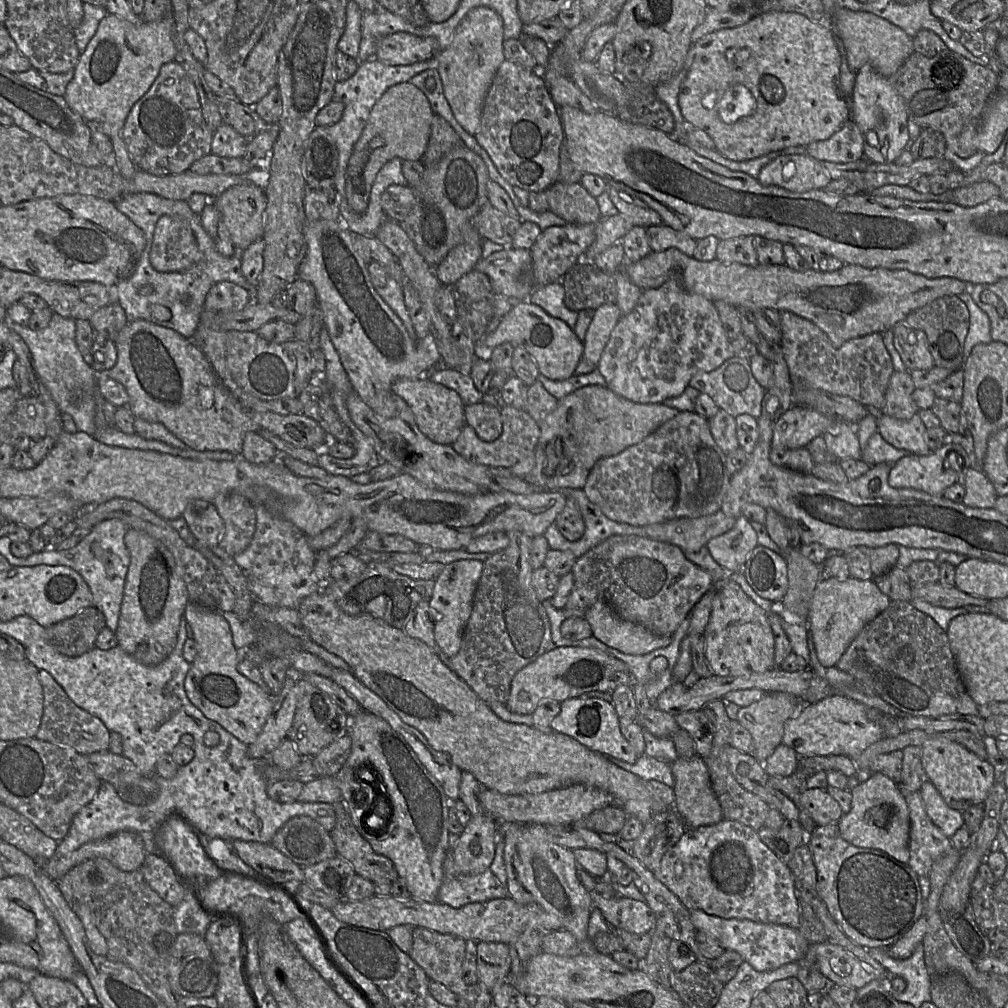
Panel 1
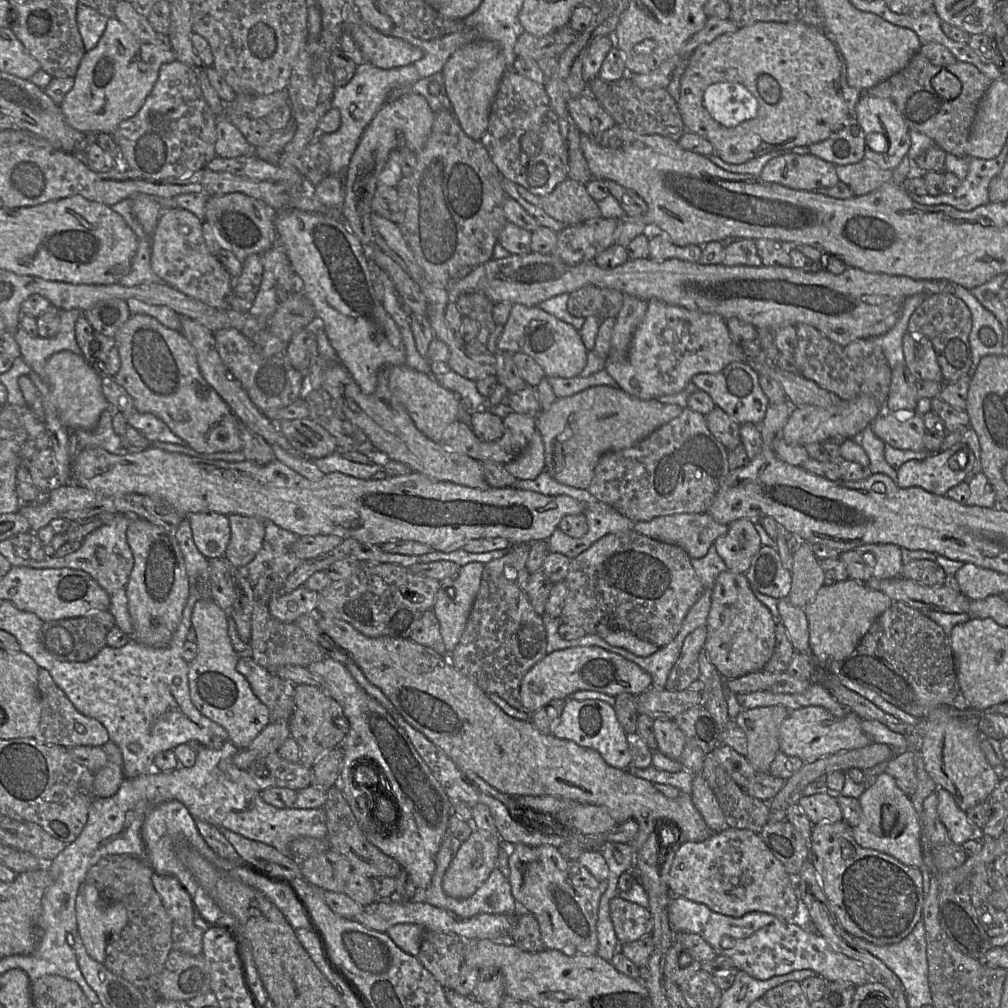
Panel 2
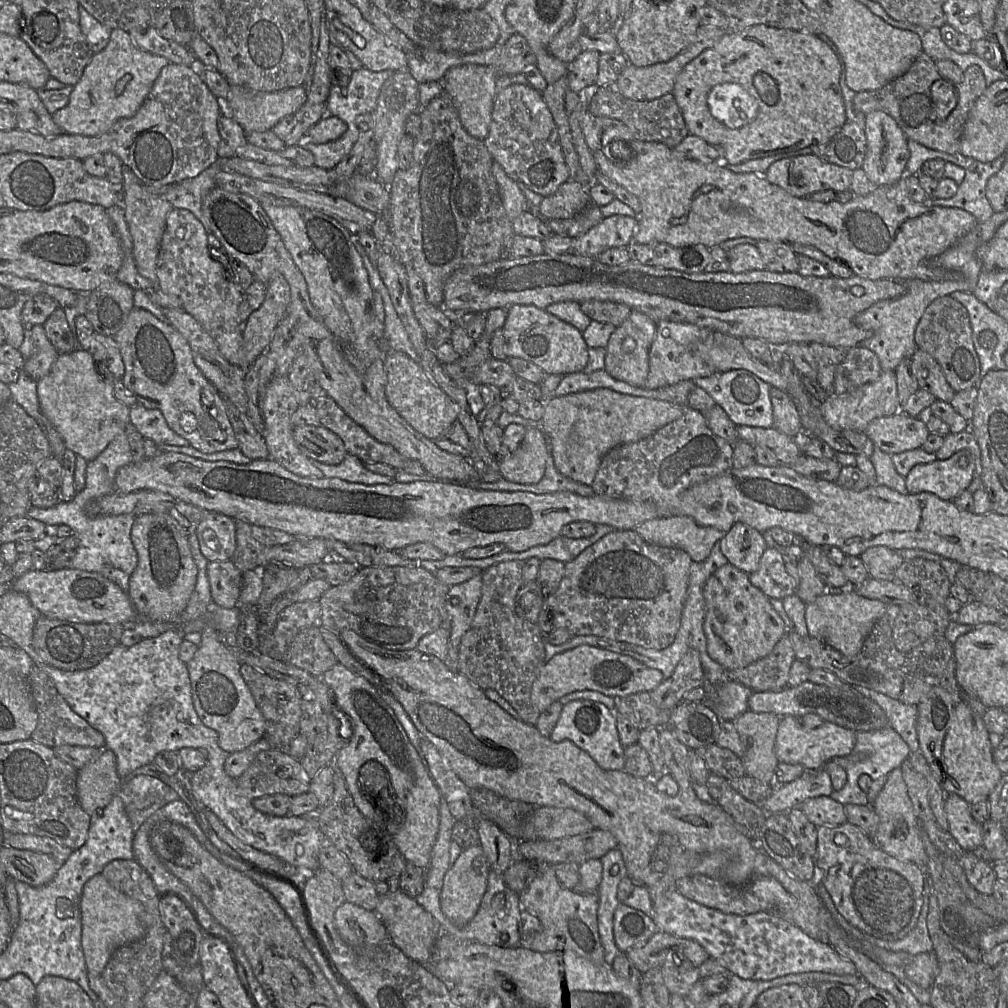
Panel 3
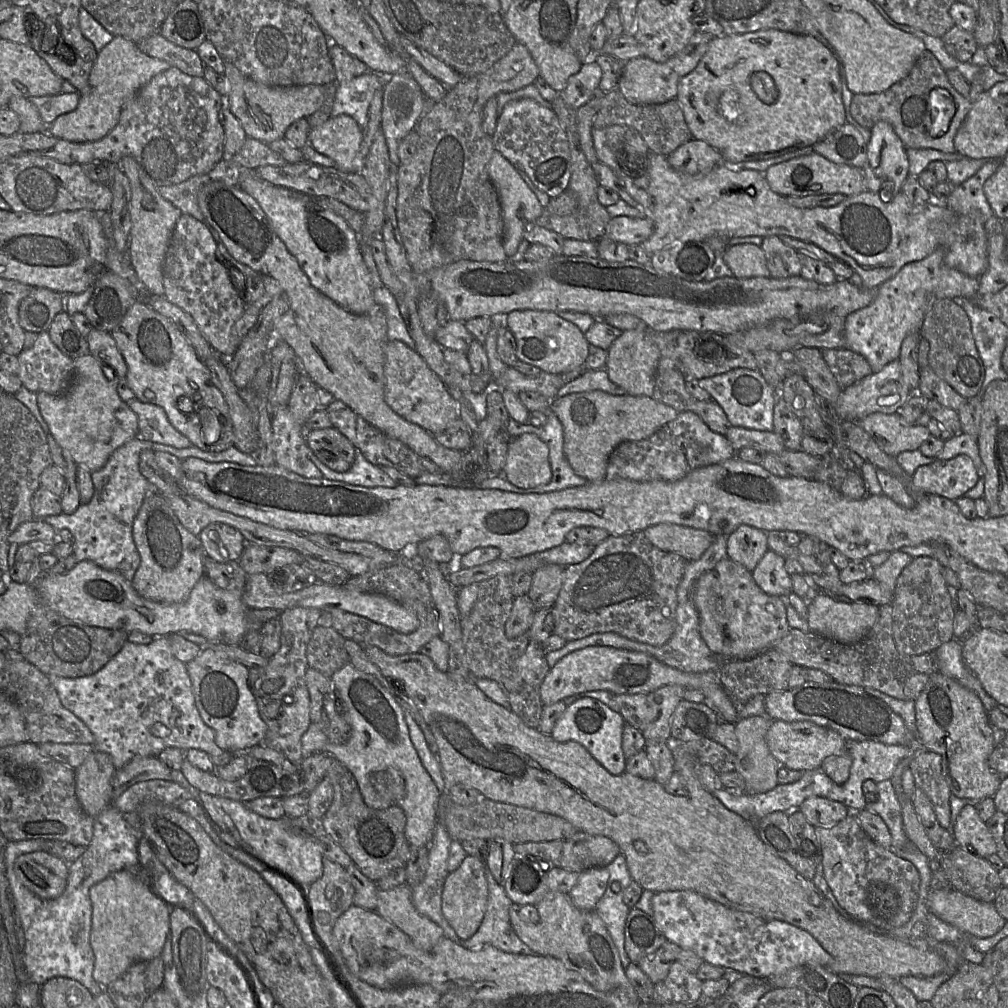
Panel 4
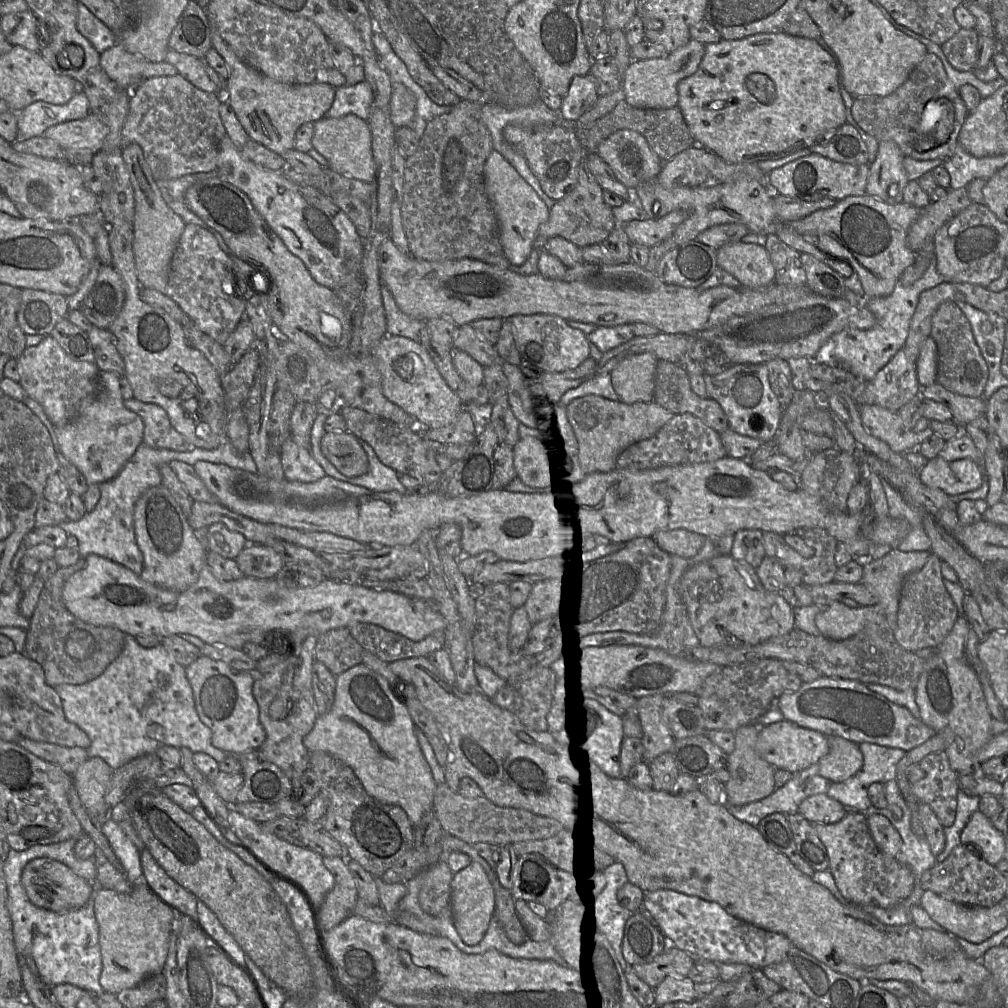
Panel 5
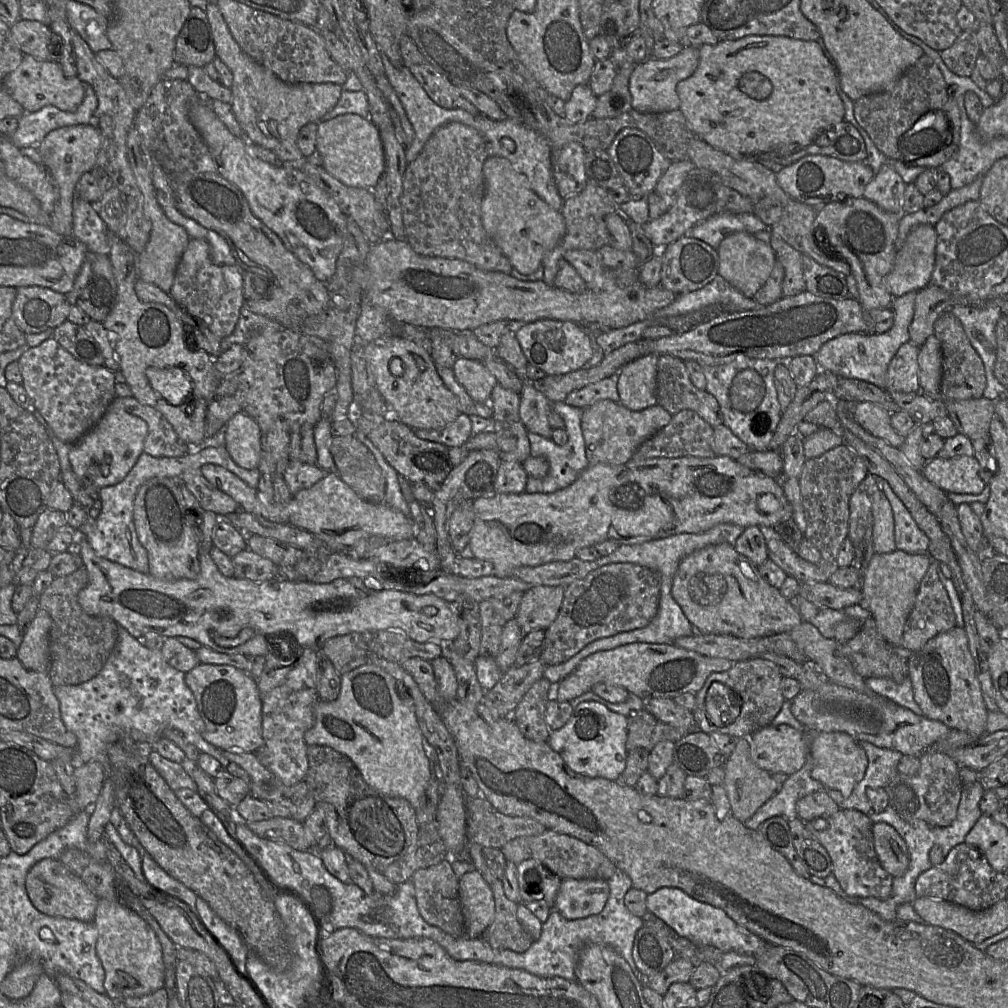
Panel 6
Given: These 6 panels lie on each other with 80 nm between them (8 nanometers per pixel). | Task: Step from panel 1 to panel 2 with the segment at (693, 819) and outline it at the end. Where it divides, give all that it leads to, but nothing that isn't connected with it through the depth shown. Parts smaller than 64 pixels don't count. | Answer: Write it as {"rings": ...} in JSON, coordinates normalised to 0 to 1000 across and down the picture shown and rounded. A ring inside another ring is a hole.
{"rings":[[[695,767],[688,770],[685,789],[688,800],[705,823],[713,825],[722,820],[712,793]]]}

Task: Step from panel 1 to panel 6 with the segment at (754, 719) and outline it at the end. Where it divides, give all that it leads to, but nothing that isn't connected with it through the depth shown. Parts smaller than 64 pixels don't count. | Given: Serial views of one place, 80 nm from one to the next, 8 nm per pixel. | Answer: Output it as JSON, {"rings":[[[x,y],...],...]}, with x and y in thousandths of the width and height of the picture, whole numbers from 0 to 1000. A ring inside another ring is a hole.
{"rings":[[[743,731],[731,733],[729,743],[721,751],[717,762],[719,772],[716,781],[724,796],[725,808],[735,815],[744,813],[770,787],[765,767],[752,761],[745,753]]]}

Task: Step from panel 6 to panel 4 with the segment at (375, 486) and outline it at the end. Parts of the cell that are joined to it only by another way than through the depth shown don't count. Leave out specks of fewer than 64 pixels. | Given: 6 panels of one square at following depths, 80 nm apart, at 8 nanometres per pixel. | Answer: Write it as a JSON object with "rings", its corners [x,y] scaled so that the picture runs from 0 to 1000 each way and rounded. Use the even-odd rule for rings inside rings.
{"rings":[[[331,424],[303,427],[303,438],[313,453],[331,467],[345,467],[352,456],[353,444]]]}

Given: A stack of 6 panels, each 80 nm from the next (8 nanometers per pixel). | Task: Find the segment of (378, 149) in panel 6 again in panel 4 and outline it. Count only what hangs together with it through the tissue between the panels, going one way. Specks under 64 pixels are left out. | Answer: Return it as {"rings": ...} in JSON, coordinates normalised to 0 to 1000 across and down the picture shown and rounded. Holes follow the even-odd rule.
{"rings":[[[346,114],[327,116],[307,131],[307,143],[328,157],[340,171],[357,172],[361,163],[357,153],[360,130]]]}

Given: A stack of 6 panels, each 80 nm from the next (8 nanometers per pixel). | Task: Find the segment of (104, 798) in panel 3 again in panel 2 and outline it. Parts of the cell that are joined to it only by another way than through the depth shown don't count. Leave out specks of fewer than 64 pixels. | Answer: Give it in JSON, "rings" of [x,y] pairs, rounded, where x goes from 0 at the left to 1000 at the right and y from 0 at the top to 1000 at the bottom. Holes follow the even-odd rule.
{"rings":[[[110,734],[101,741],[106,749],[106,757],[101,763],[93,767],[91,781],[93,792],[112,790],[124,774],[122,750],[119,742]]]}

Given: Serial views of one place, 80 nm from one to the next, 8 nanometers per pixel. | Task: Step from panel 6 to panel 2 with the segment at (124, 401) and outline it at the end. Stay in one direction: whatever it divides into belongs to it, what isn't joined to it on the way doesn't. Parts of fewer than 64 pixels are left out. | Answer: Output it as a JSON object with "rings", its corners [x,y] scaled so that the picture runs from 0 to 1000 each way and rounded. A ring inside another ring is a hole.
{"rings":[[[133,406],[129,411],[124,411],[127,417],[127,421],[137,427],[144,435],[150,438],[165,438],[176,440],[179,442],[185,442],[186,438],[174,432],[169,425],[156,413],[150,410],[139,410]]]}

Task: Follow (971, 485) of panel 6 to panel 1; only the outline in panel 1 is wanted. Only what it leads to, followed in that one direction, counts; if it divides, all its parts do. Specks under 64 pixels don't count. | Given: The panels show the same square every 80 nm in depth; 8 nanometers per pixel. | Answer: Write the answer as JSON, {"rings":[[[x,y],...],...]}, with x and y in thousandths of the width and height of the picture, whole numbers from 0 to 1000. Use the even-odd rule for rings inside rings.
{"rings":[[[936,439],[921,451],[901,451],[893,454],[884,462],[881,479],[887,484],[906,484],[935,492],[939,483],[950,477],[954,478],[954,468],[962,461],[960,450],[952,440]]]}

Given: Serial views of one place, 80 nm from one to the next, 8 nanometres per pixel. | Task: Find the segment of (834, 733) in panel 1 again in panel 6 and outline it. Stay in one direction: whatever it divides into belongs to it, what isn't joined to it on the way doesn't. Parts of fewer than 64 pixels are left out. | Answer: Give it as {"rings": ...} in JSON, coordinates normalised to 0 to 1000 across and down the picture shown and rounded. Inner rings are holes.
{"rings":[[[764,718],[743,730],[744,750],[754,762],[766,767],[791,766],[804,748],[804,725],[781,718]]]}

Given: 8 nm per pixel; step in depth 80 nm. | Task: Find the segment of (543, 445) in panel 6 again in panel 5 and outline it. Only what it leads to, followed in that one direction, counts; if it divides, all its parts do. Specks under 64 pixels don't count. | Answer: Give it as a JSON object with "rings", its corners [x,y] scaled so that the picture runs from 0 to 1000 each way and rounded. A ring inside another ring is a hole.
{"rings":[[[560,402],[548,403],[550,403],[549,418],[554,426],[554,436],[550,439],[544,439],[537,431],[533,435],[539,437],[539,440],[546,447],[551,469],[550,480],[541,484],[529,484],[521,481],[515,474],[511,474],[500,483],[500,486],[525,490],[547,490],[574,479],[581,471],[574,459],[571,434],[562,405]]]}

